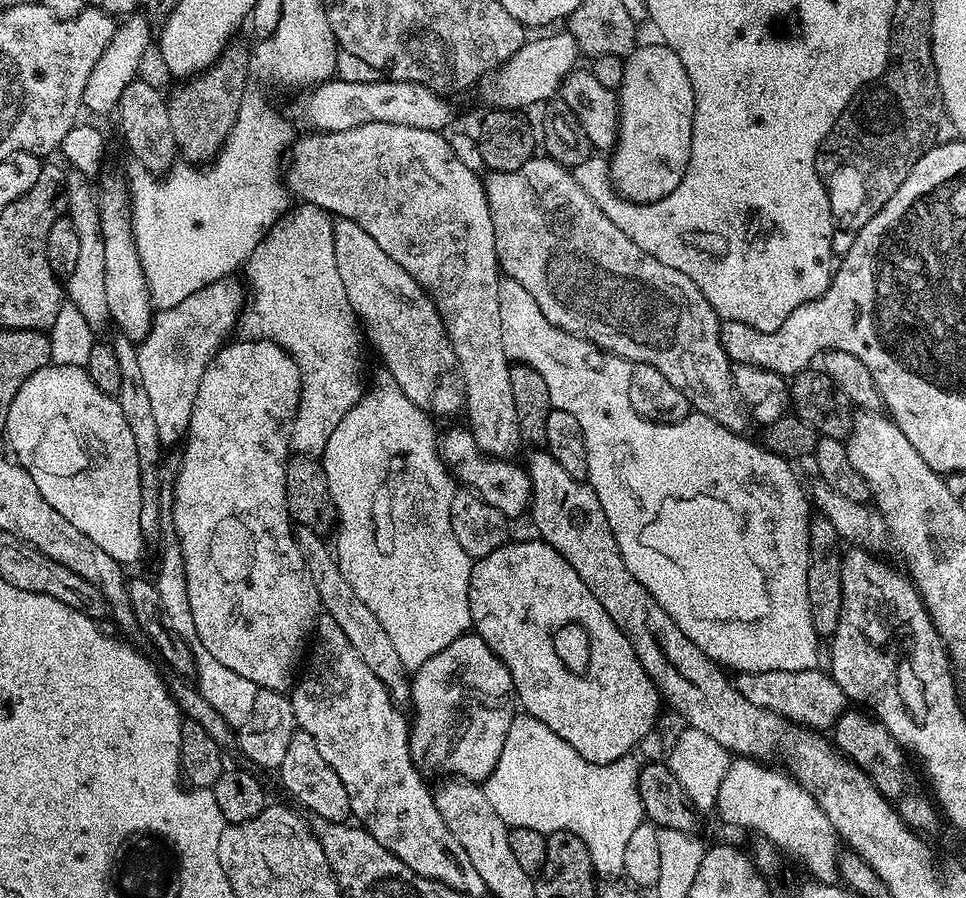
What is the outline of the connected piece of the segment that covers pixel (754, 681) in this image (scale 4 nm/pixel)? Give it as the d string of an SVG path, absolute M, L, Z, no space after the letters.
M821 670L739 672L735 675L734 683L739 693L754 706L770 709L793 724L820 732L824 728L831 729L848 706L847 696L841 687L827 671Z

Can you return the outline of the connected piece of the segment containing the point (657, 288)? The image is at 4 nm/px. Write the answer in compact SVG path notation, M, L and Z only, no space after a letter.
M533 158L522 166L518 166L518 170L488 172L484 180L484 189L488 195L490 218L494 222L494 246L496 247L496 257L500 260L501 273L507 279L521 284L529 292L530 298L534 298L534 302L538 302L538 310L542 310L542 314L551 324L578 338L597 344L604 351L613 352L615 356L621 356L622 359L632 364L649 364L656 367L657 370L662 370L662 374L666 374L666 378L670 378L670 382L674 382L674 386L678 386L678 390L682 390L682 394L686 394L689 405L695 411L701 412L703 416L714 418L719 424L729 428L731 432L740 434L745 431L744 427L750 424L750 413L736 393L736 387L732 381L733 363L728 359L726 350L720 344L722 323L720 315L712 309L710 302L706 302L702 290L698 290L698 286L694 286L694 282L690 282L690 278L686 278L686 274L682 274L682 270L674 270L674 266L666 266L666 262L658 262L658 258L646 254L646 250L642 250L642 246L638 246L638 242L634 242L626 234L622 234L622 230L618 230L618 226L614 226L614 222L610 222L610 218L606 218L606 214L598 208L594 198L590 198L590 194L586 194L586 190L582 190L575 175L563 164L557 164L555 160Z

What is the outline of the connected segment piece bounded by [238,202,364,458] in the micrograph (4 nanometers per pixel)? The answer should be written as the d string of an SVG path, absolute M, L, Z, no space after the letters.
M297 203L289 207L271 230L254 246L246 265L252 279L250 295L238 321L238 332L246 340L269 340L294 358L299 370L300 392L296 417L292 423L291 451L297 456L323 457L326 442L334 426L357 404L364 393L362 386L362 346L364 336L350 305L346 286L338 274L334 253L333 217L313 204Z

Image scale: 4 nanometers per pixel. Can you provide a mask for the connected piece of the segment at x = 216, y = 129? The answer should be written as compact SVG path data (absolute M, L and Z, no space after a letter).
M229 43L224 53L205 72L185 79L181 83L184 85L173 96L167 97L170 130L174 130L176 151L189 164L203 166L216 159L238 118L240 103L246 99L247 92L244 91L248 88L248 76L250 77L250 52L247 47L244 49L242 45L236 43Z

